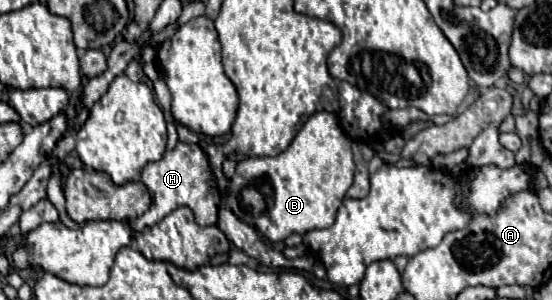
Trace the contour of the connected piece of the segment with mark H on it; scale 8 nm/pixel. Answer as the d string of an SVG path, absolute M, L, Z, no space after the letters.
M176 144L176 148L166 152L162 160L150 162L144 166L144 170L140 174L140 182L148 188L150 196L152 196L152 208L138 220L140 226L154 226L180 204L192 206L200 226L214 226L218 222L218 208L222 202L221 191L218 190L216 178L212 174L208 156L202 152L200 146Z

